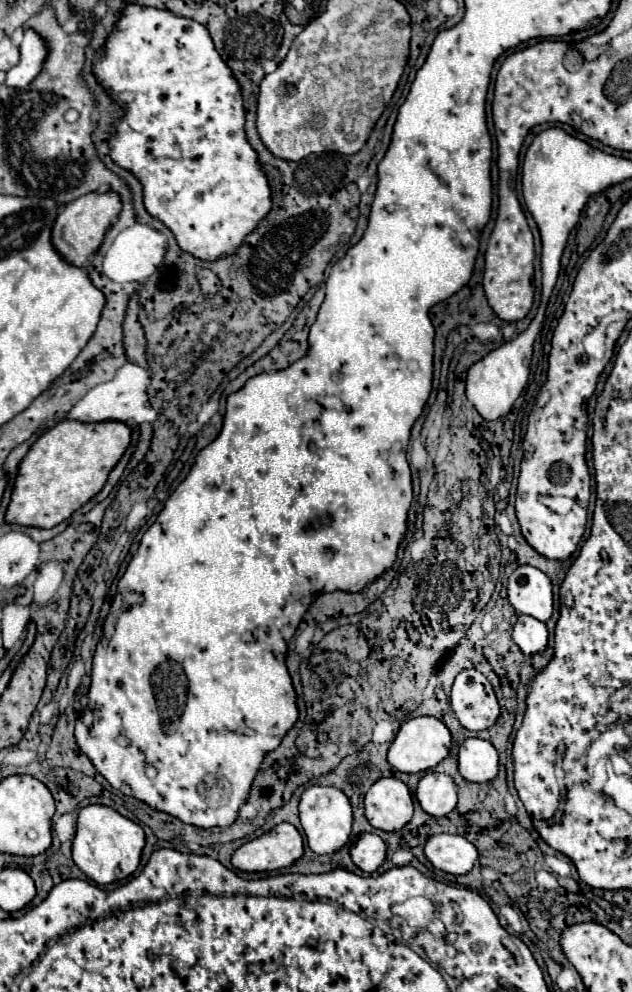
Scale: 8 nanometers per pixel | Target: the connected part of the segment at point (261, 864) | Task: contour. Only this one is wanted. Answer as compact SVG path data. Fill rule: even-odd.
M281 823L269 833L243 843L233 853L233 867L245 873L279 871L303 855L303 837L291 823Z

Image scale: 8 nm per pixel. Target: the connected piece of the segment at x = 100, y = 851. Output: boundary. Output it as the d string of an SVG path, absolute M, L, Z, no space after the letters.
M87 805L79 811L77 835L73 839L73 861L97 885L109 885L127 879L139 867L143 845L145 833L141 825L125 819L111 807Z

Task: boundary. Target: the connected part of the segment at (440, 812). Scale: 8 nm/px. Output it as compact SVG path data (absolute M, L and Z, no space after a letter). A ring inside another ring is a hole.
M427 773L415 791L425 813L433 817L449 815L457 805L457 785L445 773Z

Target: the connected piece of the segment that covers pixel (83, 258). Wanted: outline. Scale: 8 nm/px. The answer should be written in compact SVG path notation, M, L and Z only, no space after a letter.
M113 191L87 193L85 197L79 197L77 201L71 201L69 205L65 205L63 211L59 213L51 233L53 245L69 263L81 267L89 261L89 255L99 249L107 229L119 217L119 213L121 213L121 197L117 197L117 193Z

